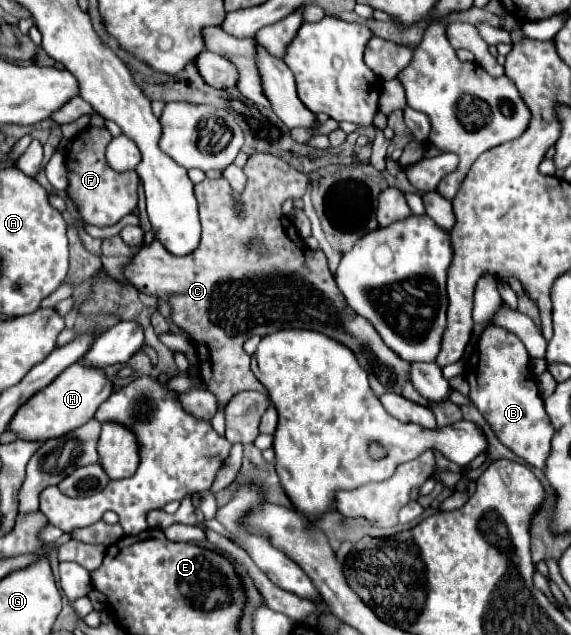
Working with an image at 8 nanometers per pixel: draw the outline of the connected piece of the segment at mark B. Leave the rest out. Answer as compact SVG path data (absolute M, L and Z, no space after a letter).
M487 327L478 340L478 354L474 354L466 368L466 378L472 380L470 400L492 426L498 440L530 466L544 468L552 452L554 426L544 410L536 380L530 372L530 356L520 348L516 334L504 334Z

